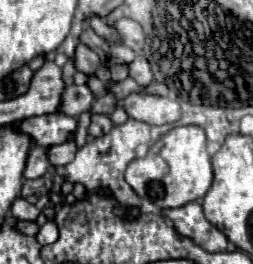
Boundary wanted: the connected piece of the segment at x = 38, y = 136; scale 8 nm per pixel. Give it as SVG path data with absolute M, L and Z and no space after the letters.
M64 112L32 116L18 124L22 132L30 134L30 138L44 148L70 140L70 136L76 132L76 126L78 126L78 120L72 116L66 116Z

